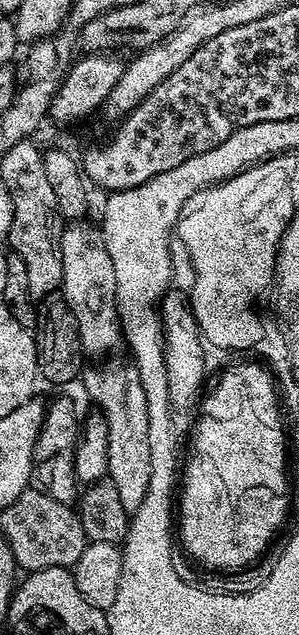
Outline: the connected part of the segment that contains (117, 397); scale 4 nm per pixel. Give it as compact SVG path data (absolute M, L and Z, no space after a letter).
M116 356L101 364L90 365L83 369L80 382L86 385L91 400L98 405L95 407L106 418L108 434L106 477L111 478L116 484L120 504L126 509L127 515L133 516L148 492L152 476L152 448L148 448L148 402L144 396L146 386L140 384L140 372L135 368L133 361L121 362Z

